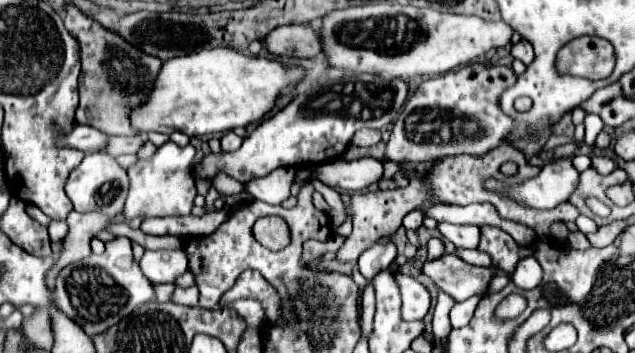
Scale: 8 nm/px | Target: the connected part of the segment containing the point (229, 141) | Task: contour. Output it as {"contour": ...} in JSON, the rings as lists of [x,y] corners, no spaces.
{"contour":[[[226,132],[220,142],[222,142],[222,150],[224,150],[224,152],[234,152],[234,150],[242,144],[242,138],[236,136],[234,132]]]}

